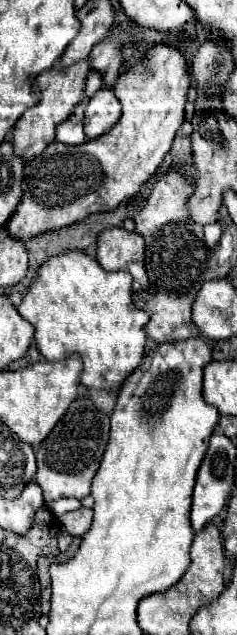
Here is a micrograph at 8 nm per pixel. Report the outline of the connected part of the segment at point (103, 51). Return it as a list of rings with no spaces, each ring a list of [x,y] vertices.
[[[116,25],[114,33],[110,33],[106,39],[94,45],[94,49],[90,51],[92,69],[104,75],[104,85],[110,89],[114,87],[122,67],[122,43],[118,35],[120,35],[120,27]]]

